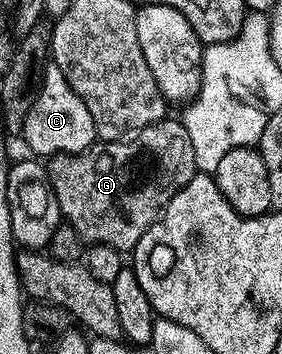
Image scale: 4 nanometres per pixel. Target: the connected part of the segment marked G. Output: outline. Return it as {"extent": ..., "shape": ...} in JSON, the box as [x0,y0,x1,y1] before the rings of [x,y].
{"extent":[46,118,197,250],"shape":[[[164,118],[158,120],[155,124],[150,124],[144,128],[140,128],[138,132],[128,135],[126,138],[118,140],[108,140],[106,142],[96,142],[83,152],[63,152],[60,156],[52,156],[46,161],[47,177],[51,183],[53,194],[57,198],[57,206],[59,207],[59,215],[69,226],[73,226],[73,230],[77,230],[77,234],[88,245],[104,244],[105,246],[113,246],[120,250],[134,249],[137,241],[142,238],[148,230],[154,226],[167,203],[177,195],[197,174],[195,167],[195,159],[193,158],[193,142],[189,142],[189,130],[185,130],[185,126],[178,119]]]}

